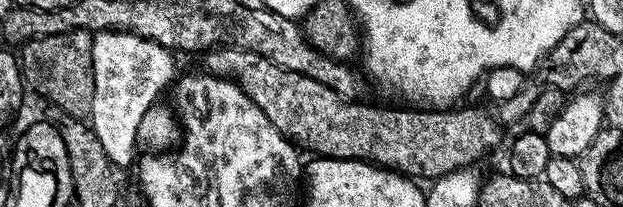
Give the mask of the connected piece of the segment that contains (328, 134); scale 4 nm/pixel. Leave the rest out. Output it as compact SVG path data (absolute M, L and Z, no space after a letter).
M217 47L207 50L203 57L203 68L216 77L231 79L240 85L250 100L262 107L262 115L266 115L266 119L270 119L270 123L278 127L282 136L297 146L305 145L306 148L313 149L313 154L322 157L340 157L344 161L367 161L399 171L412 179L437 179L456 170L475 166L475 161L483 153L488 153L500 145L502 125L491 112L488 114L480 109L456 109L460 107L379 109L376 105L364 105L365 103L359 100L348 100L316 79L298 75L296 71L286 71L286 67L278 67L278 63L245 49Z

